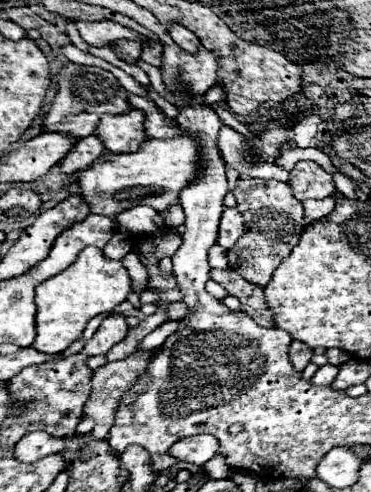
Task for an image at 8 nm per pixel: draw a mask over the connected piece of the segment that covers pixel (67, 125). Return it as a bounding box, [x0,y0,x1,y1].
[44,63,132,139]

